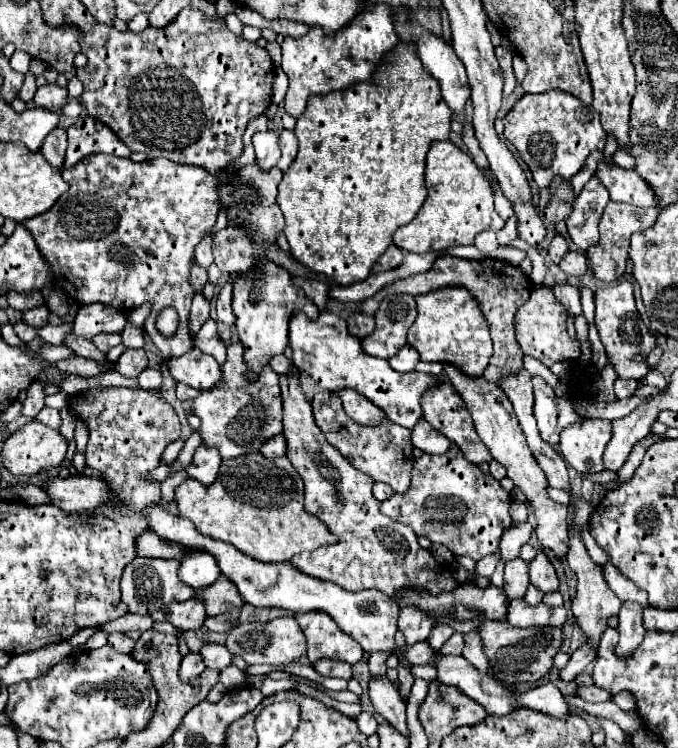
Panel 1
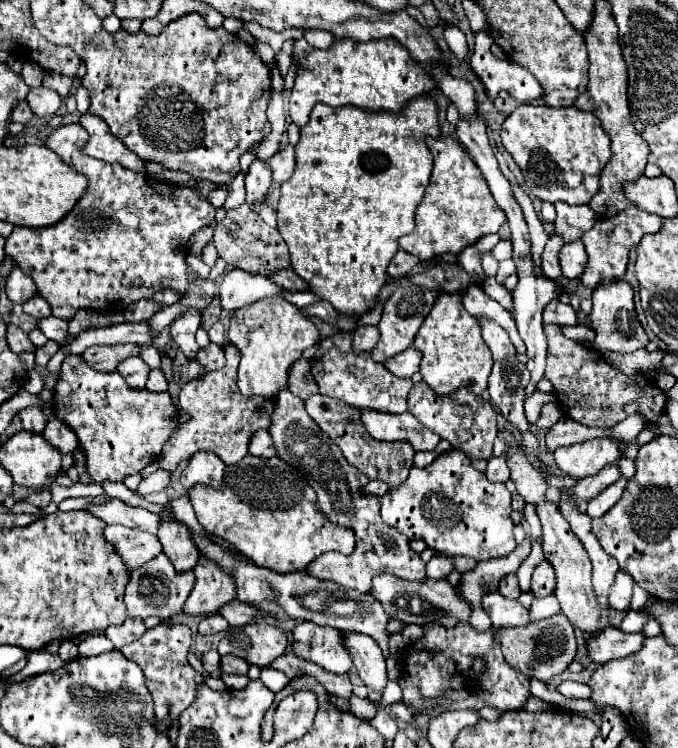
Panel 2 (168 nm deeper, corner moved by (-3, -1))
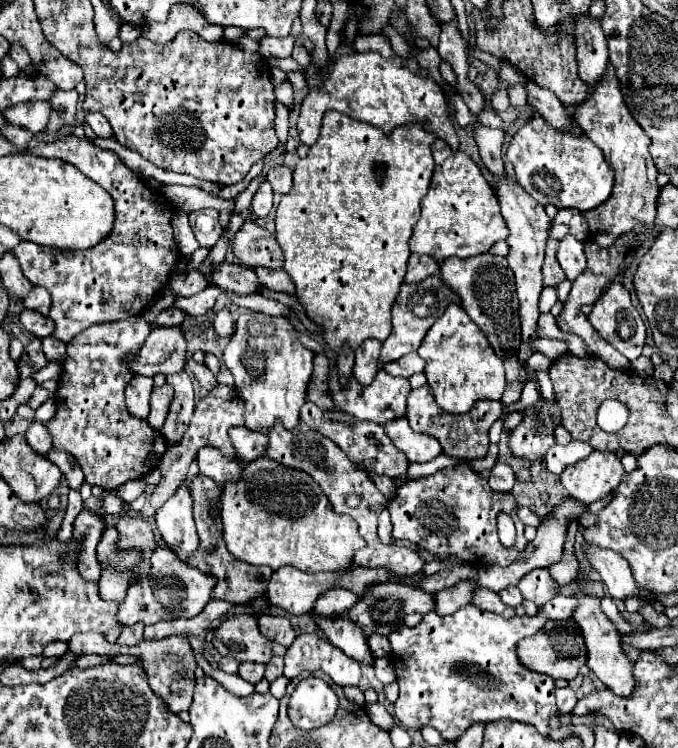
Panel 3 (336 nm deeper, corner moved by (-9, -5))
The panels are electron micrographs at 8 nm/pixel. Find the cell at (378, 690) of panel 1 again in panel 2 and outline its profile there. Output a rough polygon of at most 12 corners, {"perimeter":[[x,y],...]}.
{"perimeter":[[345,633],[365,687],[381,693],[389,681],[381,647]]}

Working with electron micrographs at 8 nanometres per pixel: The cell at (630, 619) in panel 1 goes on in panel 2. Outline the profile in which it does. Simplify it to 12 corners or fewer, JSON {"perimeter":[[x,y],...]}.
{"perimeter":[[619,571],[609,593],[609,605],[631,611],[633,579]]}

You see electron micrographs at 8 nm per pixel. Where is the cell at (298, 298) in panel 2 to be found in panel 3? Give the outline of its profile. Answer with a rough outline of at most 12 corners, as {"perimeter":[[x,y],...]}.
{"perimeter":[[223,261],[207,281],[231,295],[253,295],[259,279],[253,269]]}

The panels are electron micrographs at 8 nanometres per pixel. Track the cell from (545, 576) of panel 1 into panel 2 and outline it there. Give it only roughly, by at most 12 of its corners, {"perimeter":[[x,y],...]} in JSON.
{"perimeter":[[549,561],[533,571],[531,591],[547,597],[555,587],[555,571]]}

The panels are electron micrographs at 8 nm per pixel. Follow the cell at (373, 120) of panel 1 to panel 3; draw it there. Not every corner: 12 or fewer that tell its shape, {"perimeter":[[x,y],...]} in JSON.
{"perimeter":[[327,111],[277,207],[333,353],[391,335],[435,135]]}

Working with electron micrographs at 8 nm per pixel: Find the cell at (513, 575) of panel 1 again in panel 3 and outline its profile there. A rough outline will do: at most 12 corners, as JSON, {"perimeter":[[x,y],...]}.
{"perimeter":[[507,587],[499,593],[507,607],[521,605],[523,597],[517,587]]}

